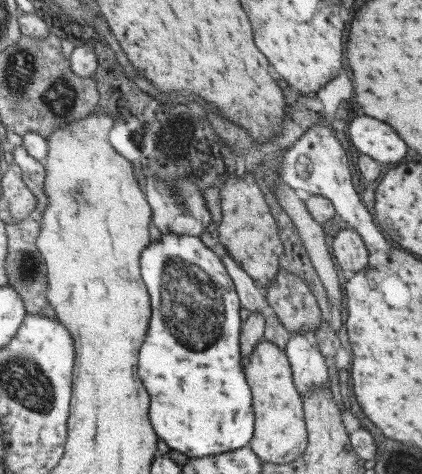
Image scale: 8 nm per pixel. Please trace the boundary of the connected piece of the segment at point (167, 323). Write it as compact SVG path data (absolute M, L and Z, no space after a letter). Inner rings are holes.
M170 233L162 235L159 241L154 241L148 245L141 257L141 271L147 289L151 294L153 317L151 318L149 334L147 334L145 344L143 344L141 350L139 370L151 396L150 418L153 420L154 428L161 440L166 442L170 449L177 450L187 455L188 458L204 458L213 456L213 454L224 454L225 452L232 452L250 446L255 433L256 411L253 407L254 396L245 375L245 367L240 363L241 330L244 325L242 324L242 318L240 318L241 298L225 263L198 236Z

